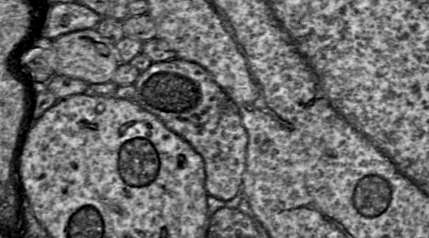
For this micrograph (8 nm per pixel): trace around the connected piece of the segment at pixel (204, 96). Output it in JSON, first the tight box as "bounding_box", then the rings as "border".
{"bounding_box":[134,58,248,201],"border":[[[174,58],[164,62],[153,62],[147,70],[141,72],[134,86],[134,102],[158,117],[168,129],[186,140],[202,156],[207,193],[224,201],[235,197],[242,189],[248,134],[238,108],[214,77],[197,63]]]}

